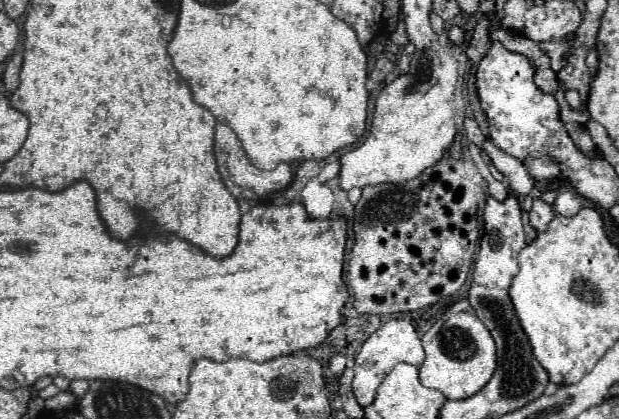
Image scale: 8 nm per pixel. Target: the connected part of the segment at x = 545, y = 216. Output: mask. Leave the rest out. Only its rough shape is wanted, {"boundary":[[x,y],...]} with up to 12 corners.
{"boundary":[[541,197],[533,199],[529,221],[545,231],[555,217],[553,207]]}

